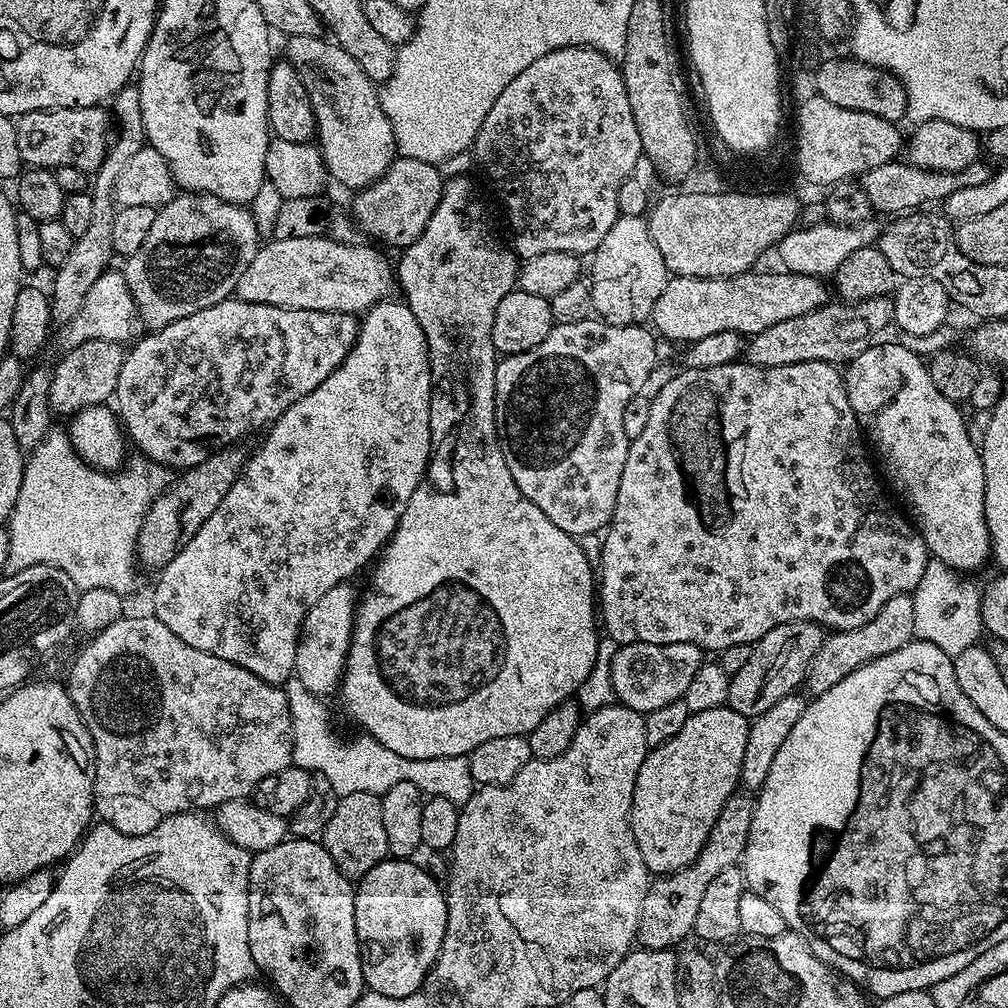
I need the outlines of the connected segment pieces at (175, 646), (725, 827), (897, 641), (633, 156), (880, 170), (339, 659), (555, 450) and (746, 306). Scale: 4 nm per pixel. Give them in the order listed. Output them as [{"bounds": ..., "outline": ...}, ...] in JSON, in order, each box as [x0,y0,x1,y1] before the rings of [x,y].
[{"bounds":[66,615,292,836],"outline":[[[125,615],[95,633],[88,640],[89,644],[76,656],[72,669],[68,672],[66,687],[86,730],[92,739],[96,751],[96,781],[92,783],[94,812],[103,823],[109,824],[117,832],[127,836],[146,834],[158,826],[161,817],[156,814],[175,814],[193,810],[216,808],[222,802],[242,800],[251,797],[252,791],[266,778],[266,774],[274,774],[277,770],[289,767],[292,758],[292,715],[288,705],[288,693],[279,684],[271,684],[238,666],[234,662],[226,662],[226,658],[218,658],[214,654],[206,654],[206,650],[194,650],[194,646],[186,646],[170,626],[157,620],[155,615]]]},{"bounds":[636,794,754,950],"outline":[[[733,794],[722,806],[706,842],[702,846],[698,858],[690,862],[688,866],[670,872],[667,876],[656,876],[649,883],[646,896],[642,898],[642,910],[638,918],[638,930],[636,931],[636,944],[641,948],[650,950],[672,950],[679,940],[693,935],[692,927],[694,918],[698,918],[698,905],[704,897],[706,886],[710,886],[711,880],[722,870],[739,865],[741,863],[746,842],[750,838],[750,822],[754,800],[751,795],[740,796]]]},{"bounds":[803,595,914,695],"outline":[[[911,595],[895,596],[866,622],[857,628],[845,632],[833,631],[825,635],[822,646],[818,646],[818,654],[808,667],[808,673],[803,680],[803,687],[812,691],[811,695],[822,695],[830,686],[836,686],[854,670],[858,670],[866,662],[874,662],[874,658],[882,658],[902,646],[906,646],[914,638],[914,602]]]},{"bounds":[471,46,642,260],"outline":[[[573,46],[571,48],[559,48],[550,50],[538,58],[538,62],[530,62],[522,74],[510,78],[506,90],[494,98],[494,106],[490,106],[490,114],[478,126],[476,140],[471,146],[471,151],[476,152],[476,160],[484,171],[486,179],[492,183],[500,204],[504,207],[504,216],[508,219],[508,228],[512,231],[511,247],[517,257],[529,260],[538,254],[550,254],[551,252],[575,252],[577,254],[592,254],[596,251],[602,238],[609,233],[614,226],[617,217],[620,216],[618,206],[618,190],[622,182],[633,175],[636,163],[642,160],[642,138],[638,134],[638,126],[634,122],[634,110],[630,110],[630,98],[626,94],[623,71],[618,67],[617,61],[605,52],[589,46]]]},{"bounds":[862,159,990,214],"outline":[[[894,159],[888,164],[874,166],[874,170],[865,172],[862,177],[864,197],[873,209],[880,212],[892,212],[888,214],[906,214],[911,210],[920,210],[932,203],[943,202],[947,197],[962,187],[979,185],[985,182],[990,173],[990,168],[983,164],[983,159],[976,159],[957,172],[939,172],[938,170],[926,170],[907,162]]]},{"bounds":[294,582,358,694],"outline":[[[345,582],[334,586],[334,590],[326,590],[326,594],[322,594],[322,598],[318,598],[318,602],[314,602],[314,606],[310,606],[310,610],[304,615],[304,624],[300,627],[294,654],[294,676],[313,694],[328,692],[331,688],[333,691],[343,677],[358,603],[357,597],[352,597],[352,586]]]},{"bounds":[496,318,657,538],"outline":[[[599,318],[569,324],[553,323],[550,334],[546,334],[546,338],[538,342],[538,346],[513,356],[504,356],[496,365],[496,436],[500,439],[506,466],[510,466],[510,474],[518,490],[522,490],[522,494],[526,494],[526,498],[530,498],[530,502],[534,502],[534,506],[538,506],[538,510],[542,510],[542,514],[546,514],[546,518],[550,518],[550,522],[558,526],[558,530],[566,530],[566,534],[571,536],[585,538],[591,532],[599,533],[612,521],[614,502],[618,502],[618,482],[622,482],[622,466],[626,466],[630,443],[626,429],[622,426],[622,410],[626,410],[626,402],[630,402],[630,398],[637,396],[643,389],[640,387],[651,378],[652,367],[656,364],[657,337],[646,329],[647,327],[638,324],[610,325]]]},{"bounds":[650,270,829,342],"outline":[[[749,270],[722,278],[672,276],[653,307],[650,320],[656,323],[655,331],[668,340],[683,342],[706,338],[706,334],[718,334],[718,330],[755,334],[766,330],[766,326],[774,326],[774,322],[786,322],[786,318],[810,314],[810,310],[818,310],[829,303],[829,285],[827,288],[819,276],[804,276],[787,270],[756,271]]]}]

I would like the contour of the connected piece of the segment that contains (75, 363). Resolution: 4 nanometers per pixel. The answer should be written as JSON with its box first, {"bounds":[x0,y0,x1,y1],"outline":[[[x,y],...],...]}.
{"bounds":[48,340,125,418],"outline":[[[91,340],[74,346],[74,350],[63,353],[52,368],[50,398],[48,404],[53,413],[60,412],[65,418],[95,404],[107,405],[116,395],[118,374],[122,371],[125,349],[115,340]]]}

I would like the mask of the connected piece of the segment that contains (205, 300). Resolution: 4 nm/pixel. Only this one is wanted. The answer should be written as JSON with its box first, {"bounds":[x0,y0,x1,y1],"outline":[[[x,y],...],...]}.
{"bounds":[123,192,262,330],"outline":[[[184,192],[173,196],[157,211],[146,242],[142,242],[138,251],[123,261],[126,286],[130,286],[141,321],[152,330],[165,328],[178,318],[186,318],[229,299],[235,293],[238,278],[242,278],[242,270],[250,266],[261,243],[262,237],[247,207],[231,204],[205,192]]]}

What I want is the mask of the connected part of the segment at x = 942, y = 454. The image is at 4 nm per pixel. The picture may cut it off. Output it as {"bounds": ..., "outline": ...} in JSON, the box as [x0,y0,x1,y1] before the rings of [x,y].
{"bounds":[843,342,992,574],"outline":[[[877,342],[873,344],[872,347],[868,348],[865,352],[863,352],[862,354],[858,354],[858,358],[854,358],[853,360],[848,361],[846,365],[846,371],[843,373],[843,377],[844,385],[846,386],[846,390],[848,391],[848,397],[850,398],[850,406],[854,410],[857,422],[860,423],[863,435],[867,437],[867,439],[870,441],[871,447],[874,449],[874,452],[874,447],[876,447],[877,453],[875,452],[875,455],[878,457],[878,460],[878,455],[880,455],[880,460],[882,463],[884,463],[884,472],[886,475],[888,475],[889,482],[892,483],[893,489],[891,488],[891,491],[893,493],[895,493],[894,491],[896,491],[897,494],[900,495],[901,502],[904,503],[906,507],[908,507],[908,509],[906,509],[907,515],[910,517],[916,531],[924,537],[924,544],[928,547],[929,553],[931,553],[931,555],[935,557],[935,559],[941,560],[947,568],[955,568],[956,571],[961,574],[972,574],[972,571],[974,571],[975,568],[982,567],[983,564],[987,562],[987,560],[990,560],[990,557],[992,556],[992,539],[990,538],[990,534],[988,533],[988,523],[986,522],[986,518],[984,517],[984,458],[981,449],[978,447],[977,441],[976,444],[974,441],[972,441],[972,436],[970,433],[968,433],[967,426],[964,425],[963,414],[960,413],[958,409],[956,409],[959,408],[957,401],[951,400],[950,398],[946,398],[944,395],[942,395],[941,392],[939,392],[938,390],[938,386],[934,386],[934,382],[930,378],[927,363],[925,363],[925,361],[921,358],[920,355],[918,355],[917,352],[911,352],[910,350],[906,350],[906,346],[902,346],[898,342],[892,342],[892,344],[883,344],[883,342]]]}

